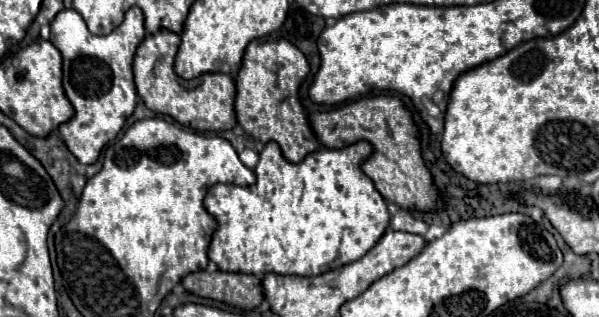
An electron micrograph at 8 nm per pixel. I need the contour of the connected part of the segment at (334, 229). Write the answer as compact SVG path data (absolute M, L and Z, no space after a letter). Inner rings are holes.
M270 141L260 153L260 161L254 169L256 185L234 187L214 185L204 197L206 211L216 221L216 231L208 247L208 259L218 265L220 271L238 271L264 277L266 273L316 277L330 269L338 269L368 253L390 225L390 213L384 197L374 187L372 179L364 175L360 163L372 155L368 141L358 141L344 149L320 147L300 163L290 163L282 157L280 147Z

